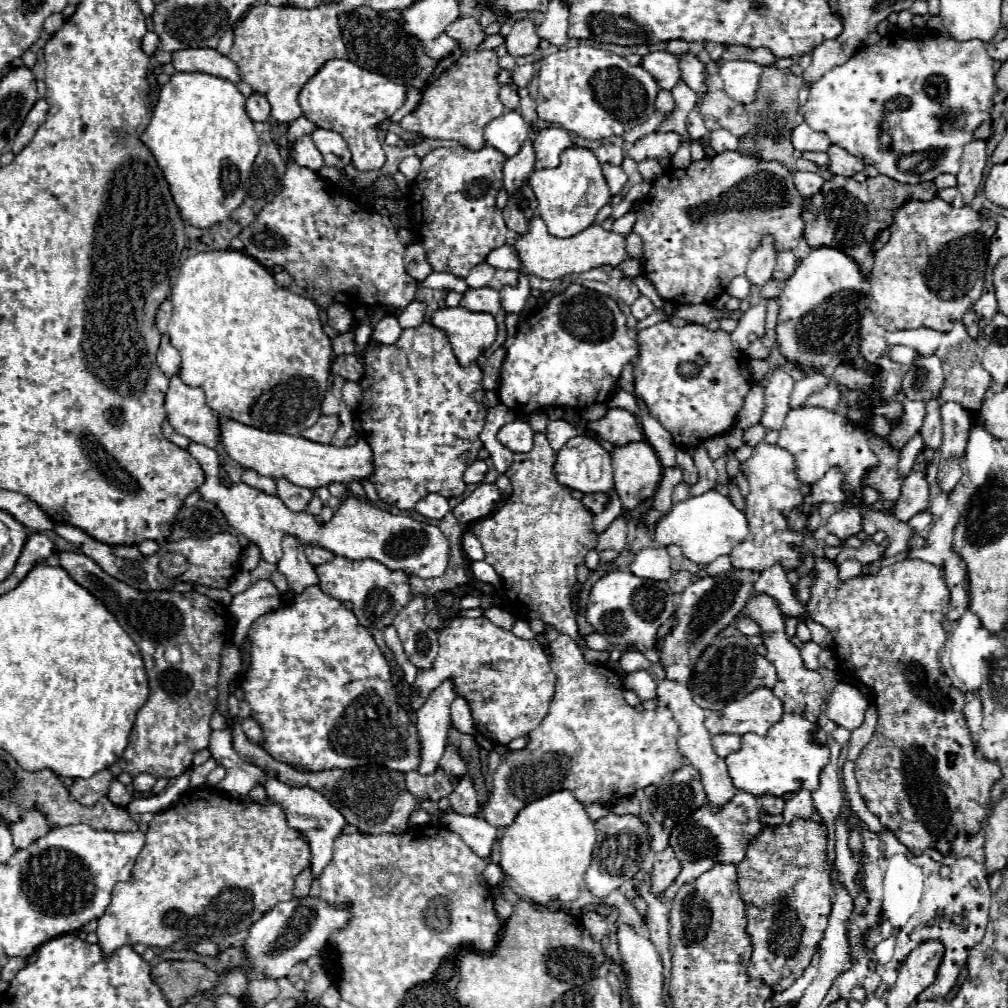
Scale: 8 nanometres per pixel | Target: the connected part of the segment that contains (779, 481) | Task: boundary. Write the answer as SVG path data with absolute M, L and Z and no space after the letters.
M762 441L754 447L754 455L746 459L740 469L750 485L744 509L750 523L750 535L744 539L744 543L738 543L732 549L732 565L754 573L760 573L776 563L782 565L784 571L796 569L802 559L816 549L816 539L814 533L806 529L808 515L800 509L804 503L804 495L800 491L802 483L796 477L796 465L792 455L778 445L768 445Z

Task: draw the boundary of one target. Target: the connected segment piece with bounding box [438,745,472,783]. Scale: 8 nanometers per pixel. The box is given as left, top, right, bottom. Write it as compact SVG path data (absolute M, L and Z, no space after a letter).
M452 745L446 747L446 753L444 753L444 757L440 759L438 769L442 769L444 773L448 773L448 777L450 777L454 783L460 781L460 779L464 779L464 777L468 777L468 779L472 777L472 775L470 775L470 769L468 769L468 765L466 765L466 761L458 755L458 749L452 747Z

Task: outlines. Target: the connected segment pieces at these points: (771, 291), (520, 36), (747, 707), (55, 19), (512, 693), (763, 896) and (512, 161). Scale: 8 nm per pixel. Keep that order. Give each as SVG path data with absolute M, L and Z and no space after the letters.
M770 279L762 289L760 289L760 297L764 297L764 299L772 299L772 297L778 297L778 293L780 293L780 289L784 287L784 283L780 283L780 281L774 281L774 279Z
M520 19L512 25L510 35L506 37L504 45L512 57L530 55L538 49L540 37L536 35L536 25L530 19Z
M758 687L740 701L728 703L720 713L710 713L704 721L706 729L716 733L758 733L766 731L782 719L782 701L768 687Z
M54 13L54 15L50 15L50 17L44 21L44 29L46 29L50 35L56 33L62 25L64 25L64 15L62 15L62 13Z
M456 617L450 621L448 627L444 627L440 631L438 639L440 639L440 653L434 661L434 667L420 671L416 677L414 687L418 691L412 693L412 707L414 709L420 709L420 705L426 701L428 693L432 689L436 689L444 679L452 677L456 683L456 693L470 703L478 731L486 739L490 739L492 743L508 745L512 739L524 737L528 731L532 731L534 727L540 725L540 721L548 713L548 705L554 697L556 675L552 673L550 661L536 639L520 639L512 631L494 625L486 617L478 617L478 619Z
M812 819L794 821L792 825L770 827L766 825L762 833L748 847L748 853L738 869L740 897L746 905L746 933L752 941L752 959L748 967L750 979L764 981L774 993L788 989L810 965L816 953L818 941L824 937L828 915L832 911L832 879L826 871L826 827Z
M528 139L520 153L516 157L506 159L504 163L504 189L508 191L508 195L512 195L516 189L520 189L530 173L534 171L534 149L532 149L532 141Z

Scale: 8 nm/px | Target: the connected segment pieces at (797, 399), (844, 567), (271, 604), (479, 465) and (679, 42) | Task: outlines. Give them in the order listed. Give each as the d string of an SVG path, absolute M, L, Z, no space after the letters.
M816 372L796 382L790 397L790 409L803 405L810 395L824 388L827 381L821 372Z
M844 561L844 563L838 567L838 575L840 575L840 579L844 579L844 581L848 581L848 579L852 579L852 577L858 577L860 571L862 571L862 565L860 565L858 561Z
M260 581L250 585L244 593L238 593L232 597L228 611L236 619L236 629L234 629L234 645L240 647L242 641L246 639L246 633L250 625L264 613L272 613L280 607L280 593L270 581Z
M476 459L466 471L464 471L464 481L466 483L482 483L486 475L486 463L482 459Z
M670 39L668 43L664 43L664 49L672 55L680 55L680 53L686 53L690 49L690 43L684 39Z

